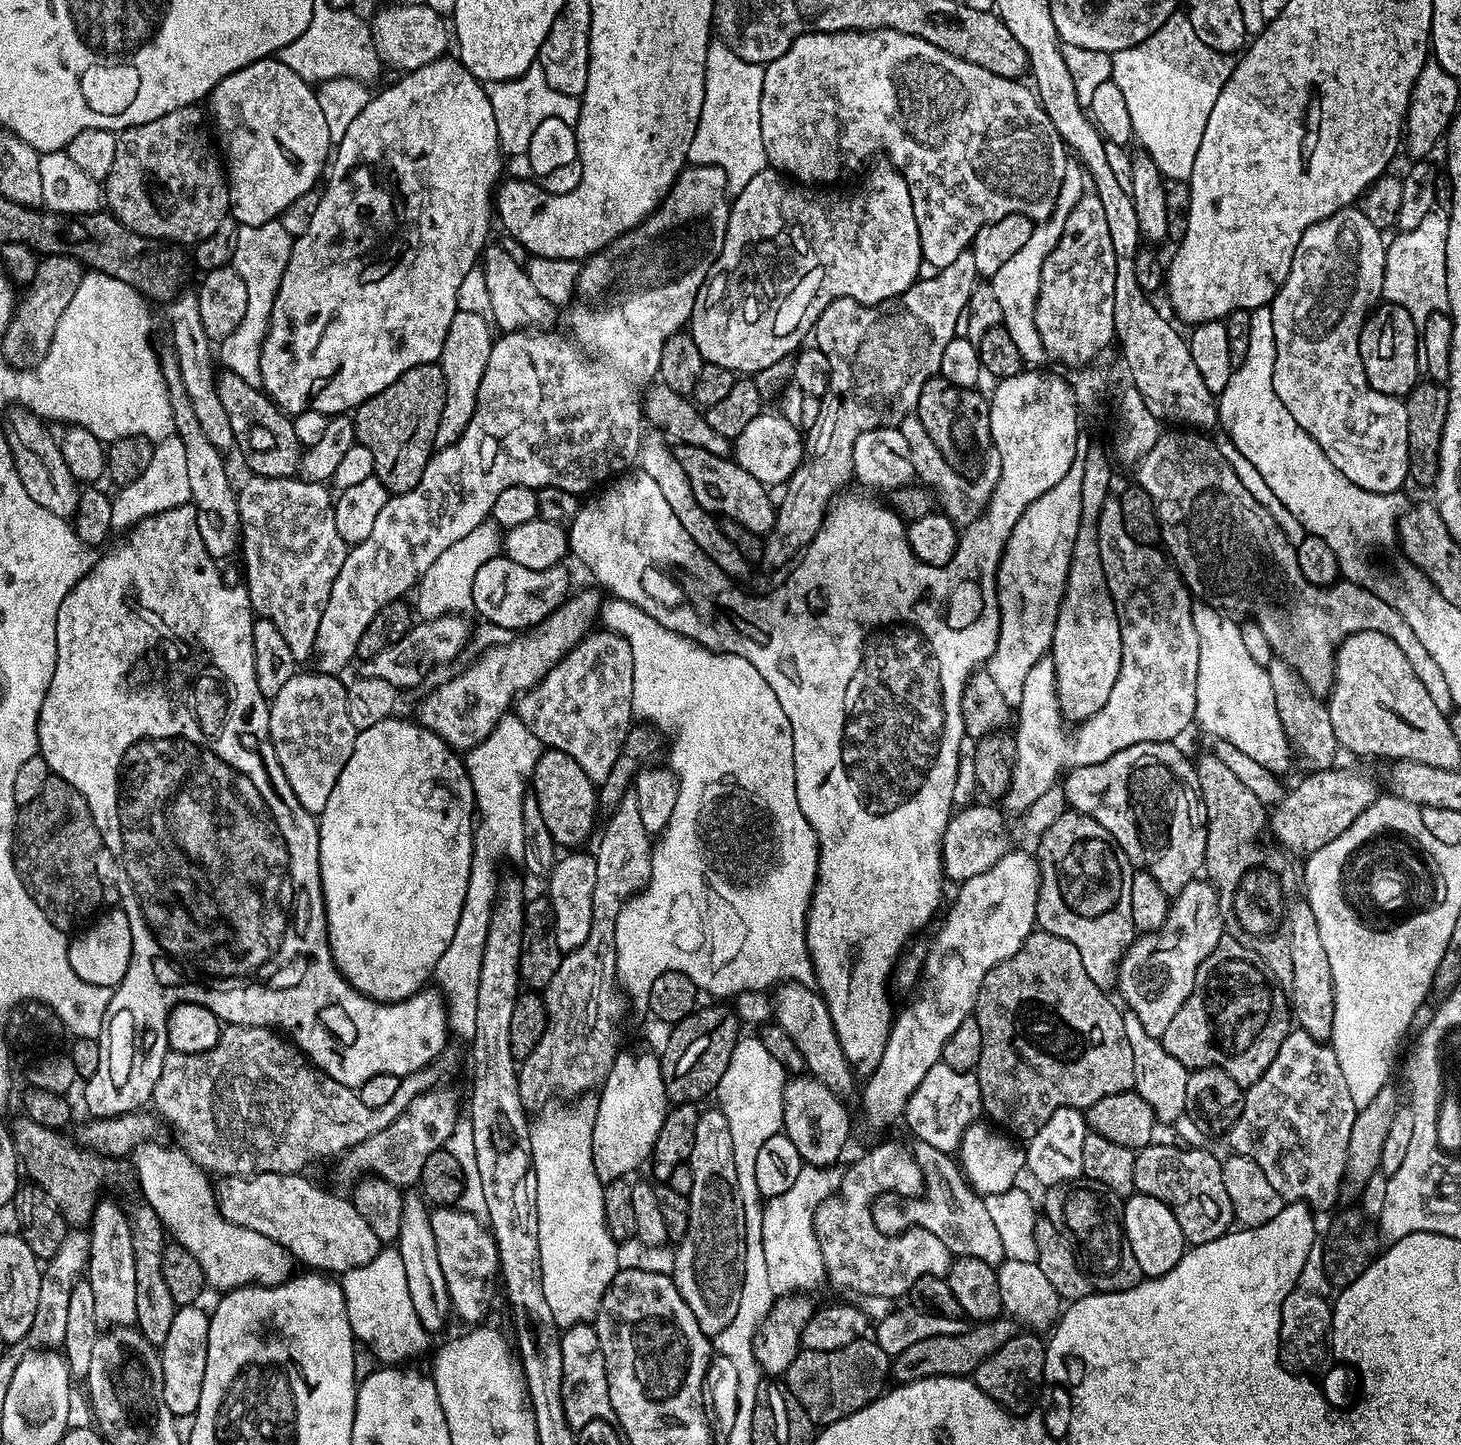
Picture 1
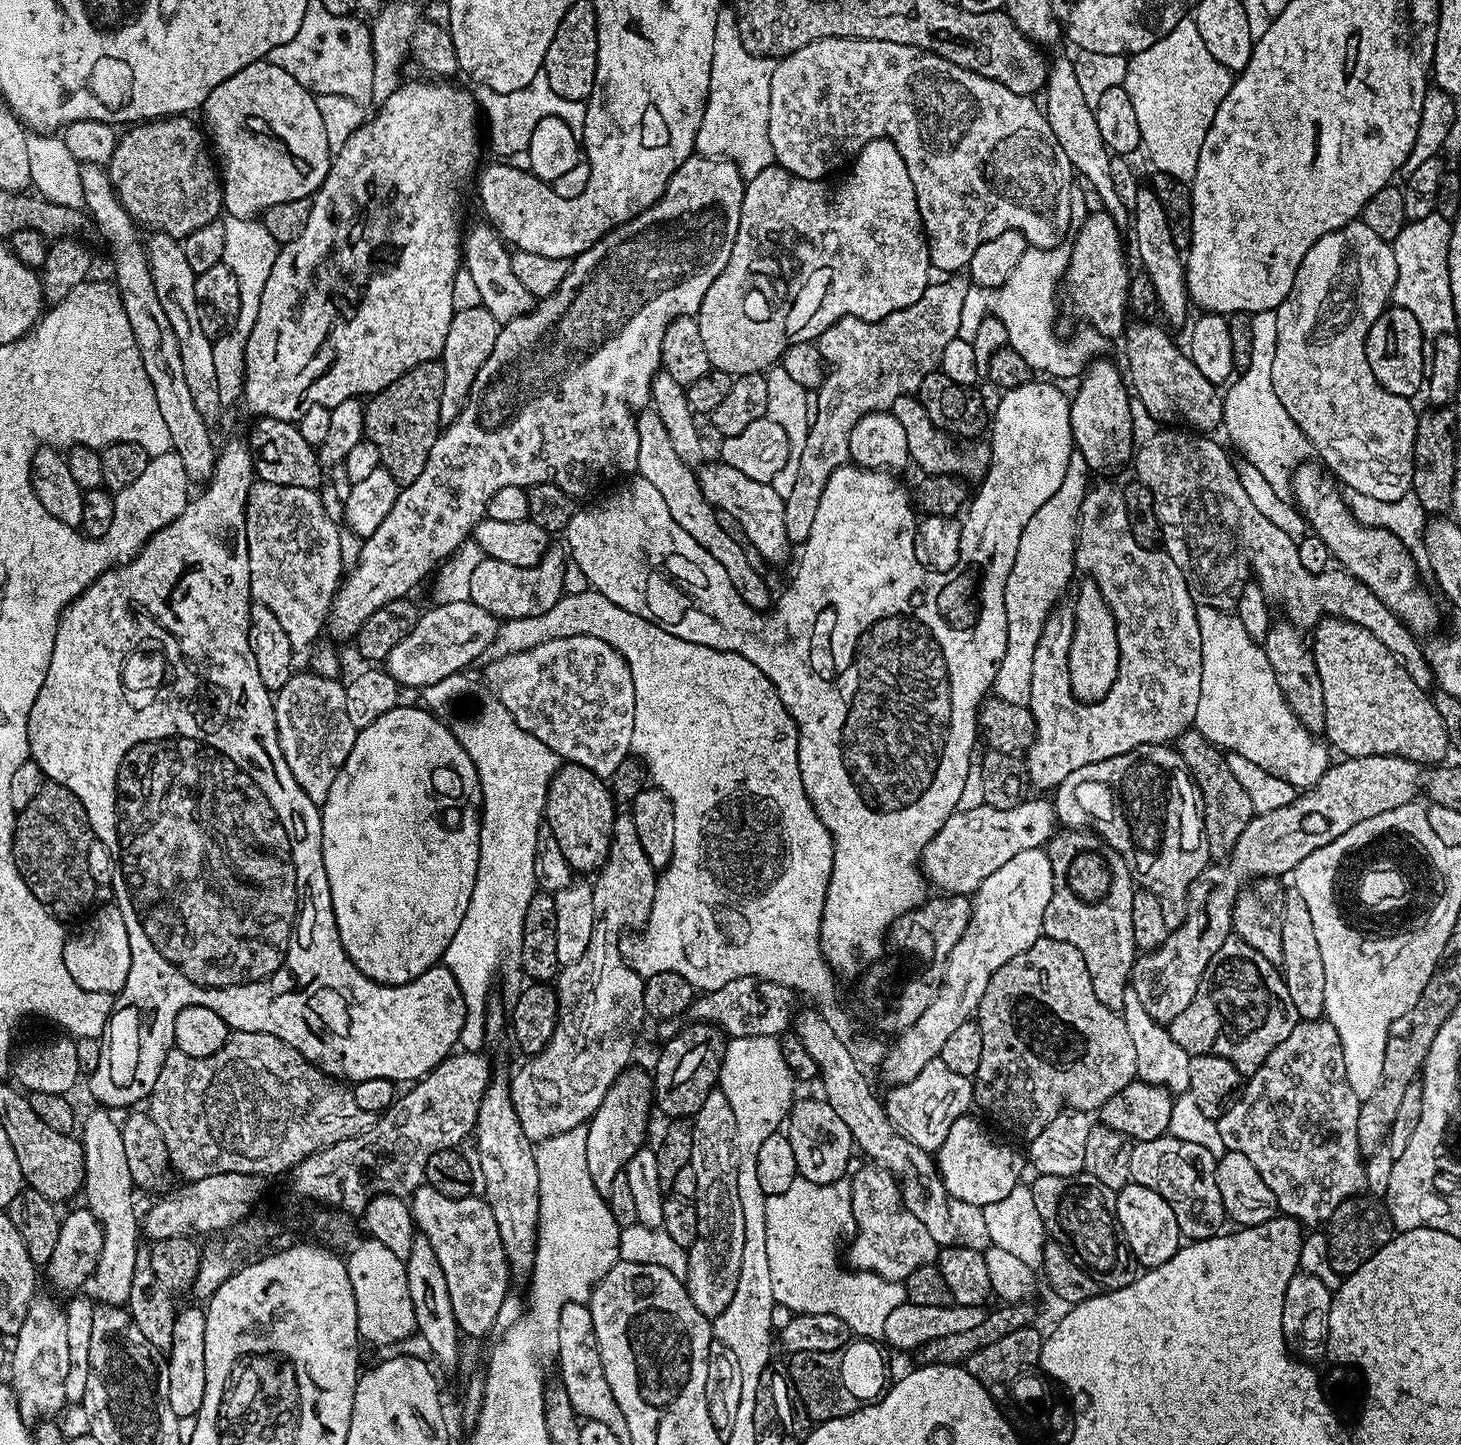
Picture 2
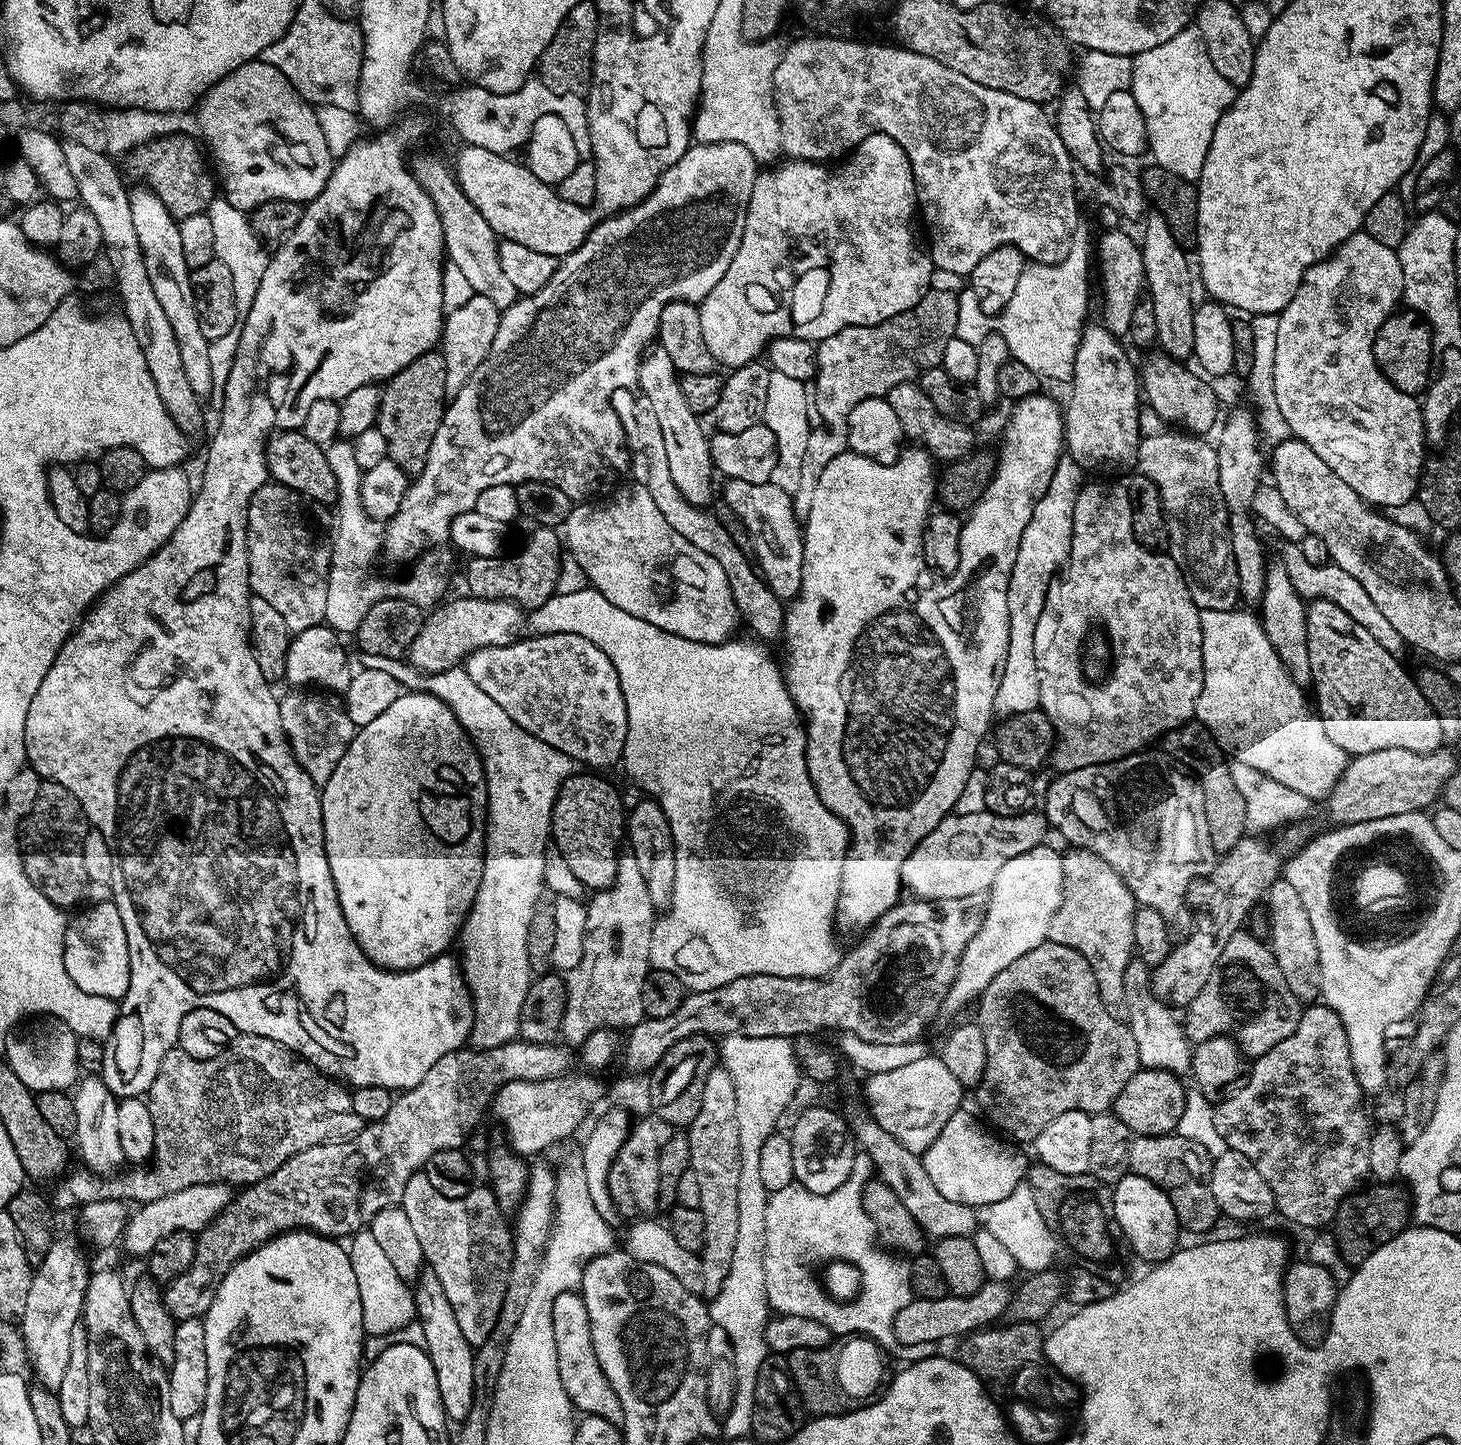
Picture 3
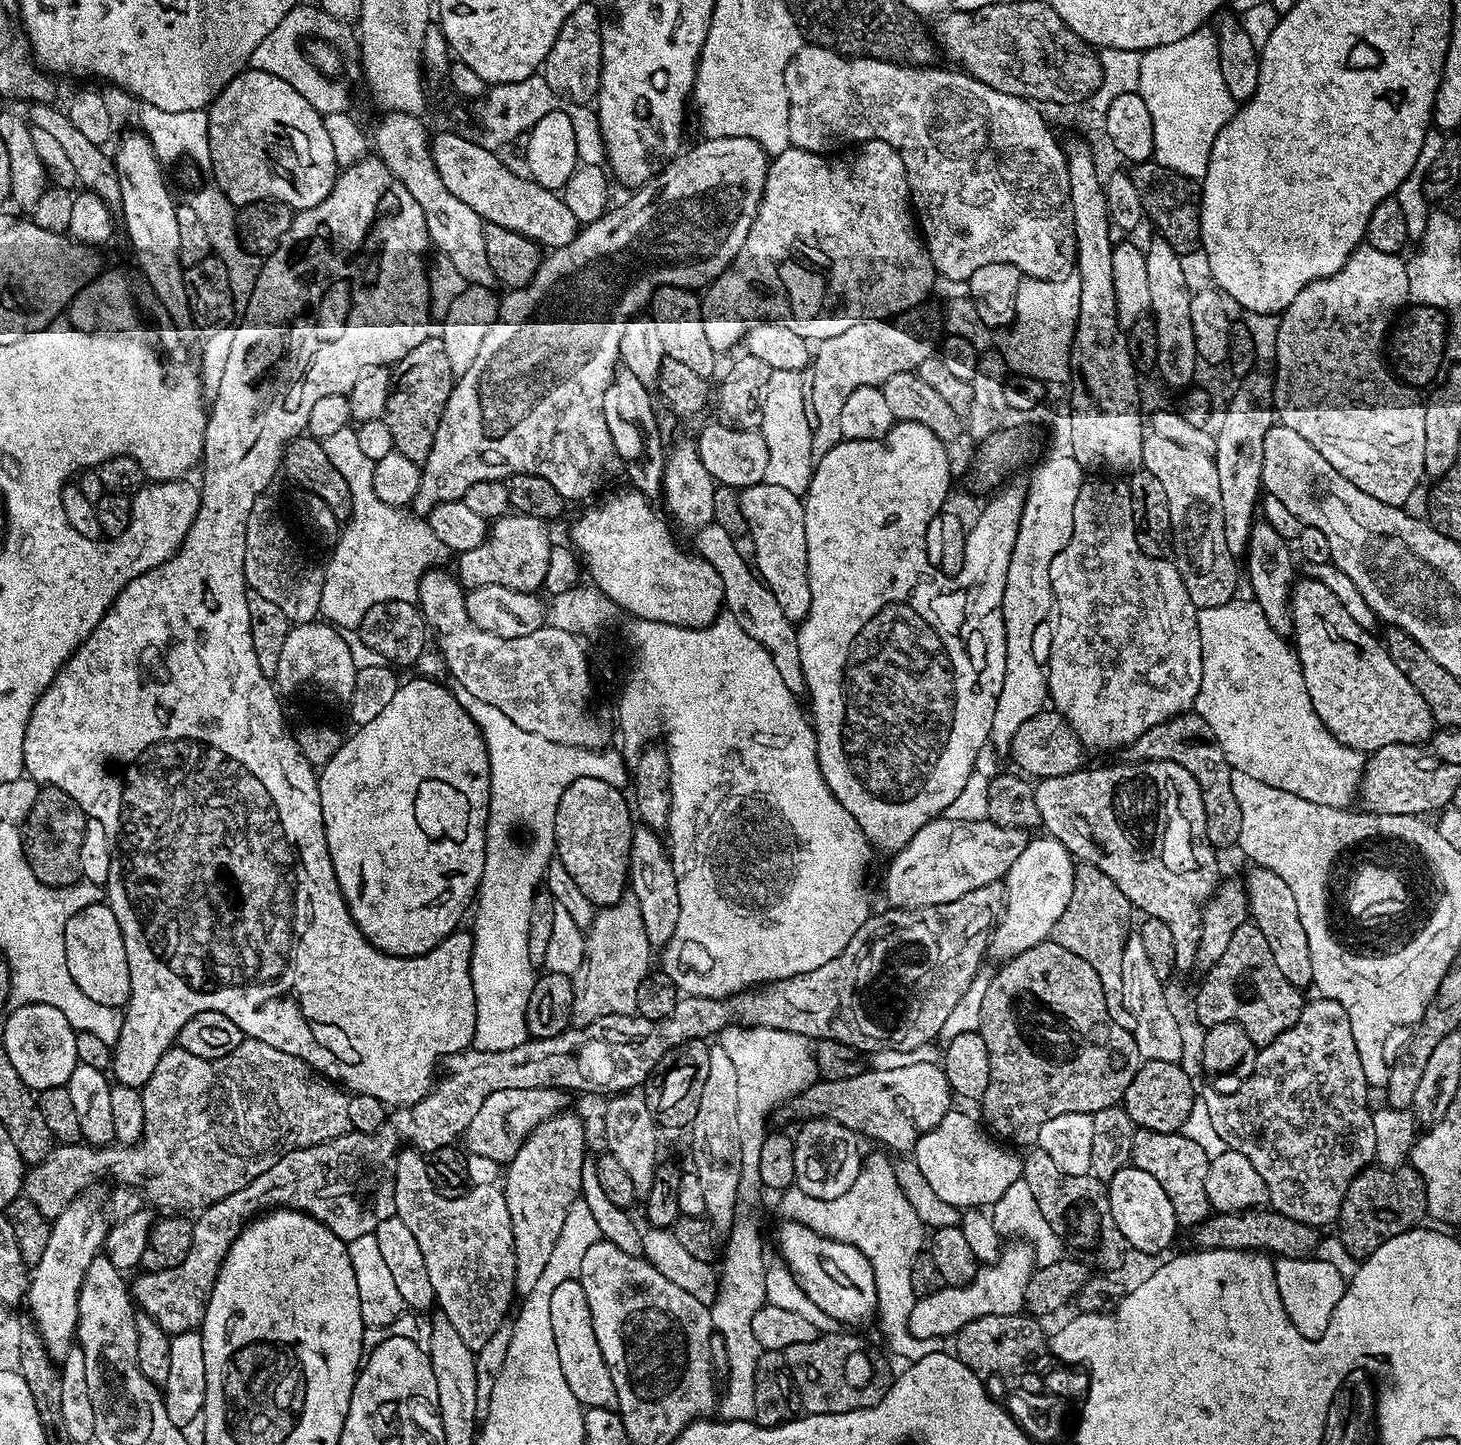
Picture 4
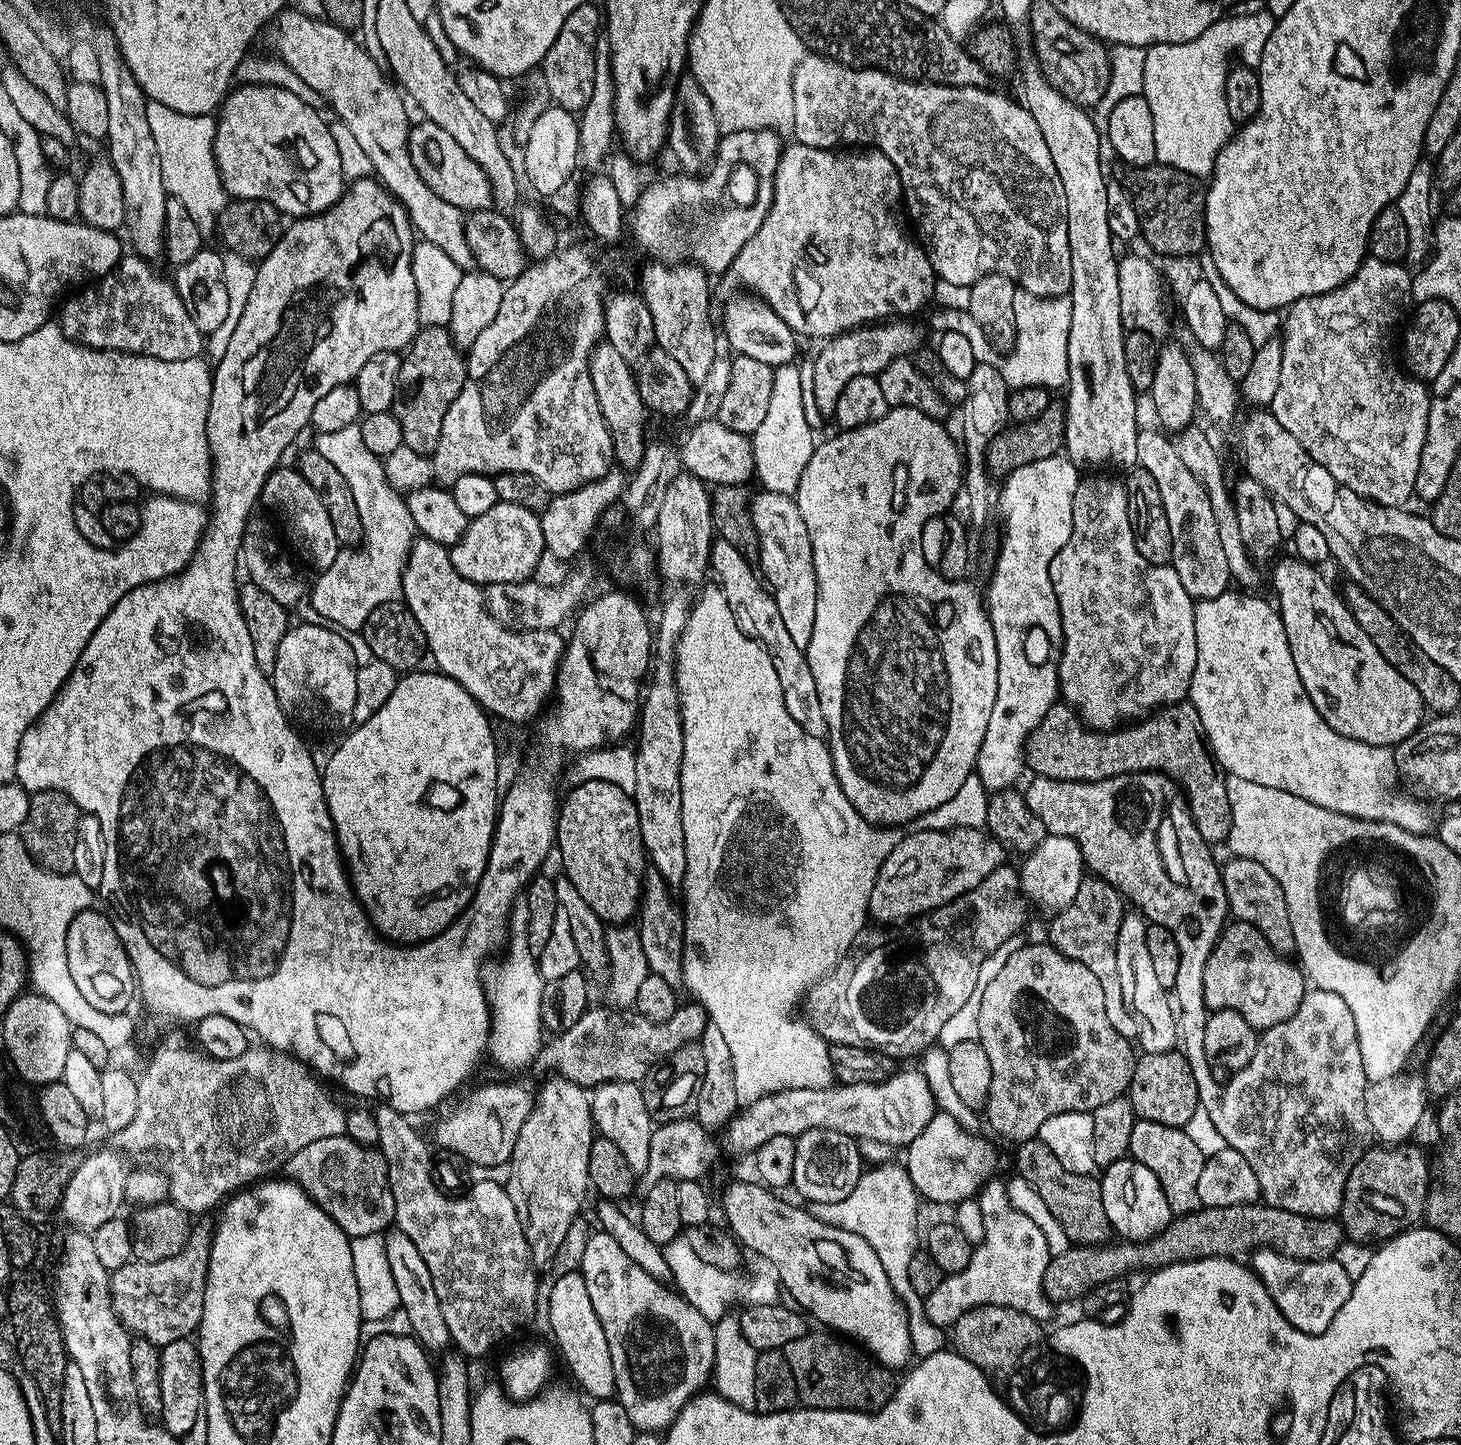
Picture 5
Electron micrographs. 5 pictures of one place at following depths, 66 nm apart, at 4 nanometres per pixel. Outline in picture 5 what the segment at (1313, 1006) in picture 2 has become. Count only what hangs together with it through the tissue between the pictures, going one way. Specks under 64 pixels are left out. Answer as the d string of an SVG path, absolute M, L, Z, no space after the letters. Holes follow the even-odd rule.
M1232 856L1228 861L1223 861L1222 875L1229 913L1236 920L1253 924L1266 938L1266 942L1270 942L1275 952L1295 953L1296 939L1290 922L1290 910L1286 906L1286 894L1282 894L1282 886L1276 881L1274 874L1270 874L1270 870L1262 866L1262 862L1254 862L1245 856Z

